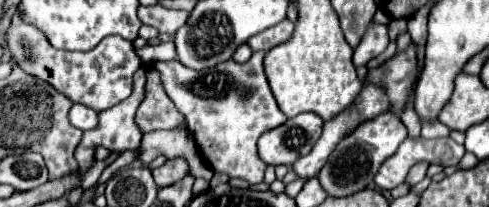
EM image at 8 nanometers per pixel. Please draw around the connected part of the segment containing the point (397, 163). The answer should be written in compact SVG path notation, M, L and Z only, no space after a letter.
M407 138L399 146L399 150L381 164L379 172L375 174L375 184L383 190L391 190L405 180L413 164L427 160L431 164L455 166L463 158L463 154L465 154L465 148L453 142L451 138L437 138L437 140Z

